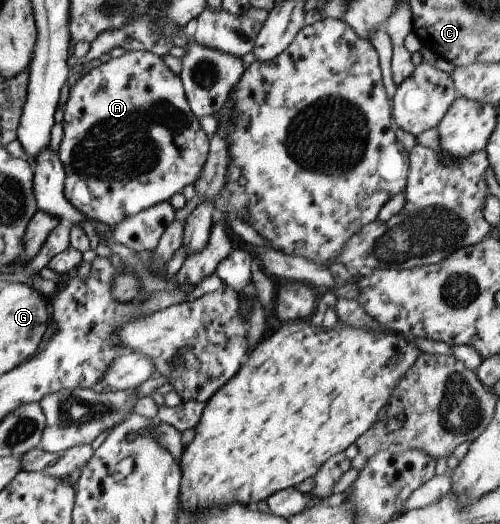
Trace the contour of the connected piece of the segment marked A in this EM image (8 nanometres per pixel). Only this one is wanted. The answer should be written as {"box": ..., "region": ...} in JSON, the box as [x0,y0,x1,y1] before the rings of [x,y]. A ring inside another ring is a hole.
{"box":[57,50,209,225],"region":[[[128,50],[120,57],[110,58],[106,63],[101,63],[98,67],[91,68],[88,73],[84,73],[74,84],[68,86],[68,97],[63,107],[61,127],[63,136],[59,143],[57,154],[64,168],[63,196],[78,213],[105,225],[114,225],[114,223],[122,221],[125,217],[130,217],[150,205],[164,200],[168,201],[174,193],[181,193],[186,185],[192,185],[198,179],[198,173],[200,173],[200,169],[202,169],[208,155],[209,138],[200,128],[198,118],[194,117],[188,107],[178,74],[170,72],[162,57],[142,50]]]}

